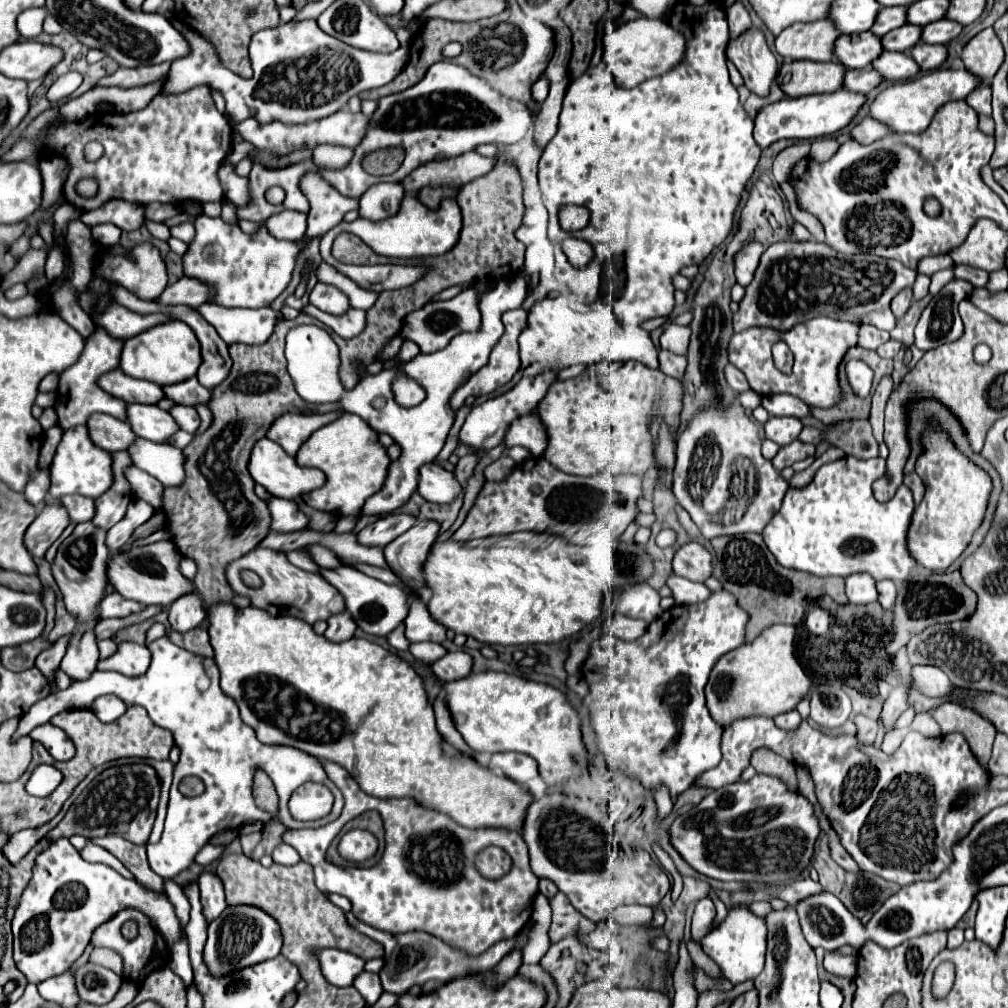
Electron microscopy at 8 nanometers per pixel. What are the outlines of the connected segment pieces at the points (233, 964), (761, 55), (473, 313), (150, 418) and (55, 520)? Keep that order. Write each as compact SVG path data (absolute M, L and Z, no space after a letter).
M240 904L240 906L228 906L216 920L210 922L204 960L216 976L222 976L232 970L274 958L280 954L280 948L282 948L280 924L262 908Z
M752 28L732 40L728 44L728 58L742 74L744 86L750 92L760 98L770 94L770 88L778 78L778 64L760 30Z
M474 284L472 288L464 290L462 294L458 294L452 300L438 300L438 302L428 302L424 308L414 310L406 316L404 326L400 336L406 340L412 340L420 346L420 350L426 352L434 352L434 350L442 350L444 344L460 334L460 332L474 332L480 326L480 308L478 308L478 300L482 298L482 292L486 292L488 286L486 284Z
M130 404L128 422L134 428L136 436L150 442L160 442L160 444L168 444L168 440L180 430L172 414L158 408L156 404L154 406Z
M48 502L24 534L24 544L28 552L36 558L42 558L46 550L58 540L68 522L70 518L66 508L60 502Z

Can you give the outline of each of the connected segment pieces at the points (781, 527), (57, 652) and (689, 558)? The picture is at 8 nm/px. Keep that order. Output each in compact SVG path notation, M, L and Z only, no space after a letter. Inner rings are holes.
M846 456L842 460L824 464L808 486L788 488L780 512L774 514L774 518L762 532L766 546L770 548L770 552L774 552L776 560L782 566L810 572L814 576L848 578L856 572L868 572L876 580L906 580L912 570L918 568L918 562L908 550L908 528L916 504L908 486L900 486L890 502L876 502L876 498L872 496L872 482L885 475L886 460L880 457L858 460L854 456Z
M66 634L66 636L62 636L62 638L58 638L58 640L52 644L52 648L42 650L42 652L38 654L38 658L36 658L36 668L46 676L48 686L50 686L52 692L56 690L56 670L58 670L58 666L60 666L60 660L62 660L64 654L66 654L66 646L70 644L70 640L72 640L72 634Z
M688 542L680 546L674 554L672 566L676 576L682 576L694 582L706 582L712 576L712 556L698 542Z

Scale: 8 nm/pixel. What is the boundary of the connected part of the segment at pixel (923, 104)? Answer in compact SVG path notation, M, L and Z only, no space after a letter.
M966 68L934 70L934 72L924 74L922 78L914 78L906 84L892 84L890 88L886 88L870 104L870 114L872 114L872 118L888 124L894 132L912 132L912 134L924 132L924 128L930 124L932 116L938 112L940 106L944 106L946 102L952 102L952 100L966 100L968 94L972 94L974 90L978 90L980 86L986 86L986 84L990 86L988 80L974 76Z

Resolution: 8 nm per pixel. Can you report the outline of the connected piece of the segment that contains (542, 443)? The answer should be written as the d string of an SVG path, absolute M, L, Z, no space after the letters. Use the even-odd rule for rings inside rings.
M534 412L522 416L510 426L506 434L506 444L508 448L526 446L532 452L532 456L542 456L546 448L546 434L540 420L534 416Z

